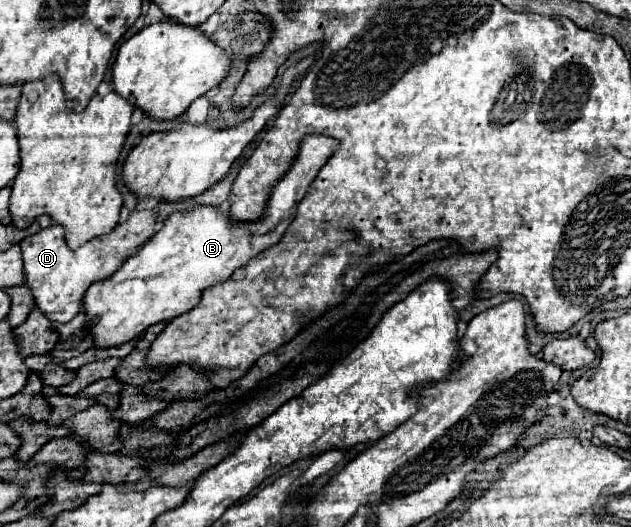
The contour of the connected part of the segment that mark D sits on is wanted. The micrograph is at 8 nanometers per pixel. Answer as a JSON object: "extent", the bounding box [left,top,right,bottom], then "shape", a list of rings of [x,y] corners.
{"extent":[21,209,157,323],"shape":[[[133,209],[125,223],[119,223],[111,233],[95,237],[81,245],[79,249],[71,249],[65,243],[65,227],[51,225],[41,229],[35,235],[29,235],[21,241],[21,253],[25,263],[25,283],[29,285],[35,305],[51,319],[67,323],[79,311],[83,303],[83,295],[91,283],[109,277],[117,267],[129,257],[137,247],[155,233],[157,229],[157,211],[155,209]]]}

